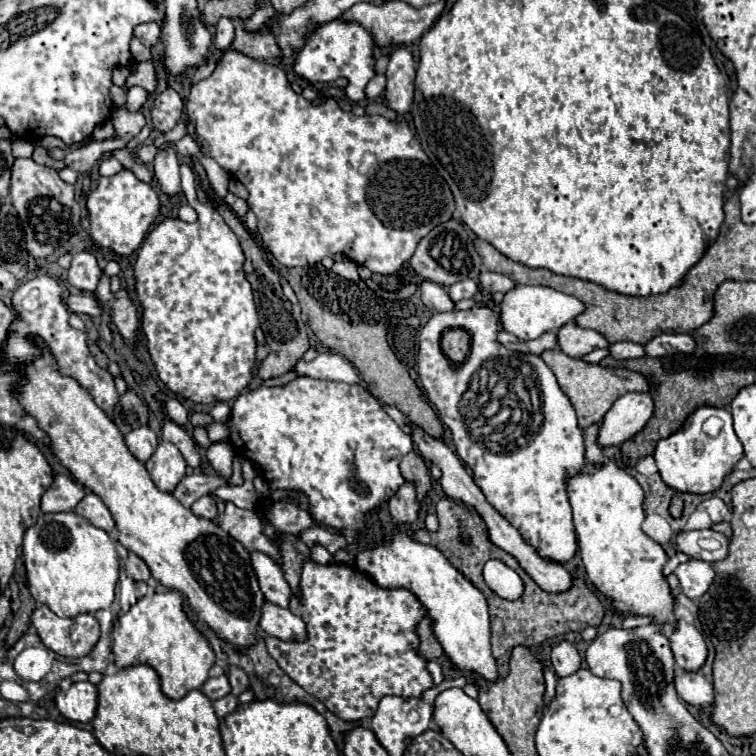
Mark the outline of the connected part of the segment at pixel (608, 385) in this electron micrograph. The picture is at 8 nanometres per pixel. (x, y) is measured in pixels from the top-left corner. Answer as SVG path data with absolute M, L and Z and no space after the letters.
M554 347L550 351L544 351L540 355L544 359L544 363L552 369L552 373L558 379L560 389L568 395L572 407L576 409L578 415L578 427L586 429L594 423L600 423L604 413L612 407L612 403L630 391L638 391L638 393L648 393L648 383L644 377L640 377L640 373L632 373L628 369L610 369L610 367L600 367L600 365L590 365L584 363L580 359L572 359L566 353L560 351L560 347Z

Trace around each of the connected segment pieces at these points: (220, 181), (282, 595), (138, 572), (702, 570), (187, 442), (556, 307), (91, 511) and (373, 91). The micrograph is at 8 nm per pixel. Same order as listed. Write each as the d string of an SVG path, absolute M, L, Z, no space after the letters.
M202 157L200 159L202 167L206 169L206 175L208 175L208 181L210 181L210 187L214 191L214 195L218 199L224 199L226 193L228 193L228 181L230 181L230 175L212 159L212 157Z
M252 553L252 567L256 569L256 577L264 597L274 605L288 607L292 591L288 581L284 579L280 565L270 557L264 557L264 553Z
M130 553L128 559L126 559L126 573L128 573L128 577L132 577L134 581L148 581L148 579L150 579L150 569L148 569L148 565L146 565L138 555L134 555L134 553Z
M690 559L682 565L678 565L678 569L674 573L680 579L684 595L690 599L702 597L714 579L712 565L706 561L700 561L700 559Z
M165 418L161 431L161 439L174 444L182 453L188 466L197 468L201 464L201 456L198 453L192 437L182 427L169 418Z
M516 285L504 295L500 303L500 323L504 331L526 341L526 339L536 339L546 331L558 331L560 325L574 321L576 315L580 315L582 311L584 311L584 305L580 305L580 299L566 295L562 291L556 291L552 287Z
M86 493L86 497L76 505L74 513L86 517L94 527L104 529L106 533L110 533L114 529L114 519L112 519L110 511L102 503L102 499L94 493Z
M376 74L372 79L370 79L370 83L368 83L368 87L366 87L366 97L368 99L374 99L374 97L379 97L386 87L386 77L384 74Z

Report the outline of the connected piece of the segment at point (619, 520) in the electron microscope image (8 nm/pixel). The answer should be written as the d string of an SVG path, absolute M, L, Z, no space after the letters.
M608 459L594 473L582 471L568 481L580 555L592 585L602 591L620 613L648 617L654 625L676 627L674 595L662 573L668 555L642 531L644 491L616 461Z

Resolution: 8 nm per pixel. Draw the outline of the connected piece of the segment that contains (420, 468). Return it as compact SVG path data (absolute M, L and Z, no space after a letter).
M410 451L402 459L400 469L402 469L402 475L404 475L406 481L418 481L418 477L424 477L428 473L428 467L426 467L424 459L416 451Z

